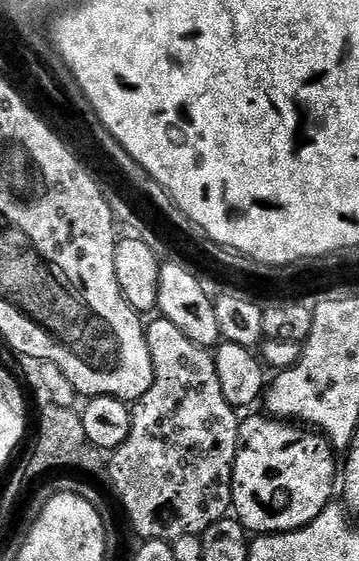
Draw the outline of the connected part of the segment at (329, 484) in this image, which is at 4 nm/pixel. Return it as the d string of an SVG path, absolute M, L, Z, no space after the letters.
M260 415L261 417L249 417L240 422L237 427L237 454L235 455L235 463L233 464L233 508L232 512L237 513L237 517L241 520L241 525L245 529L250 529L250 534L264 535L266 533L290 533L296 529L302 529L307 523L311 523L328 507L335 497L335 482L339 477L339 465L333 462L335 456L334 450L328 441L316 432L310 431L305 427L298 427L293 423L286 423L276 420L268 415Z

